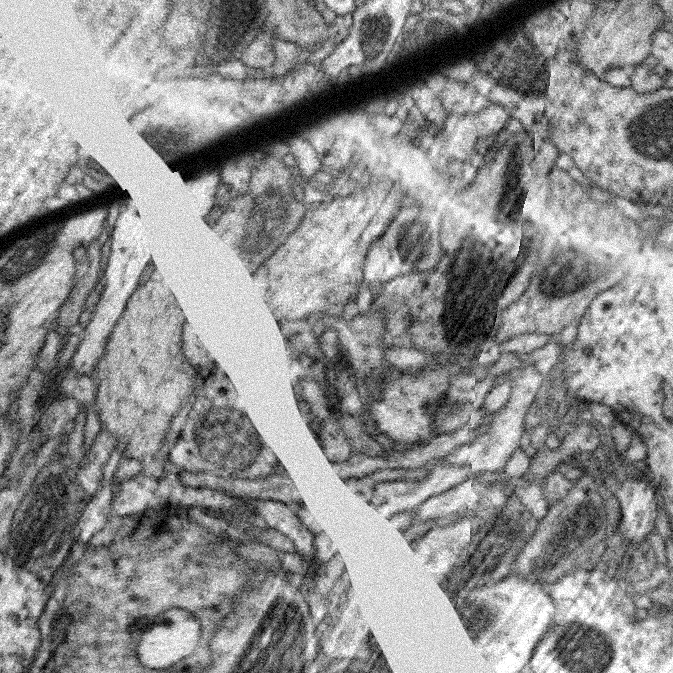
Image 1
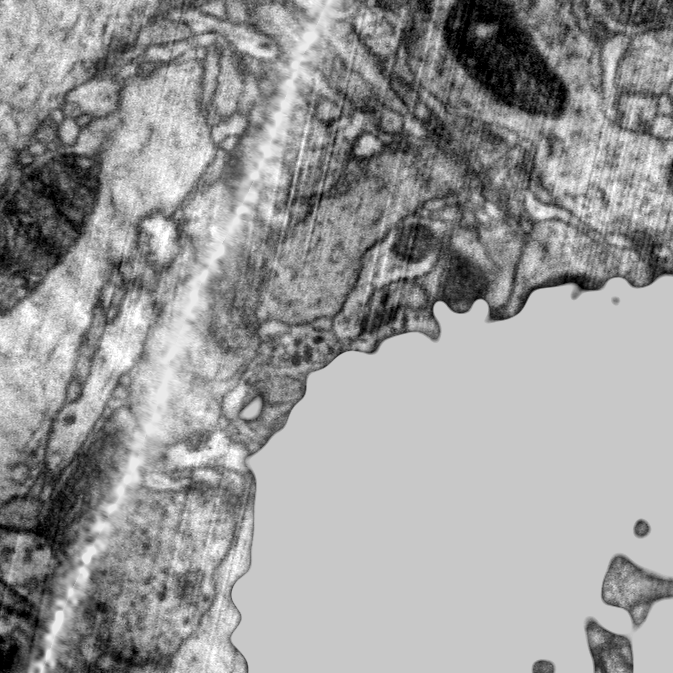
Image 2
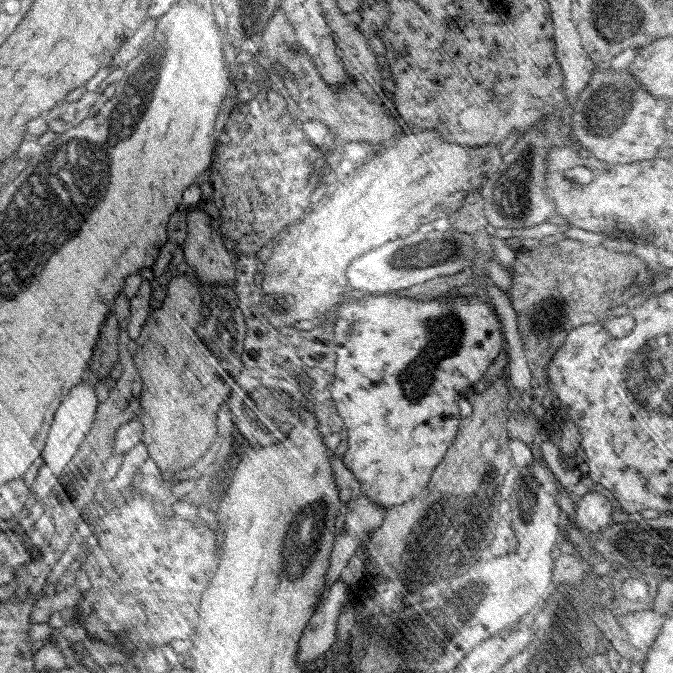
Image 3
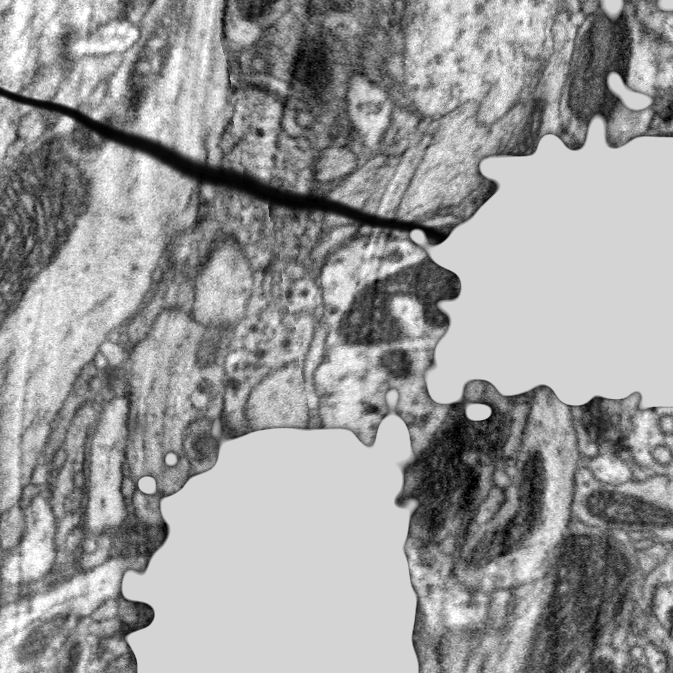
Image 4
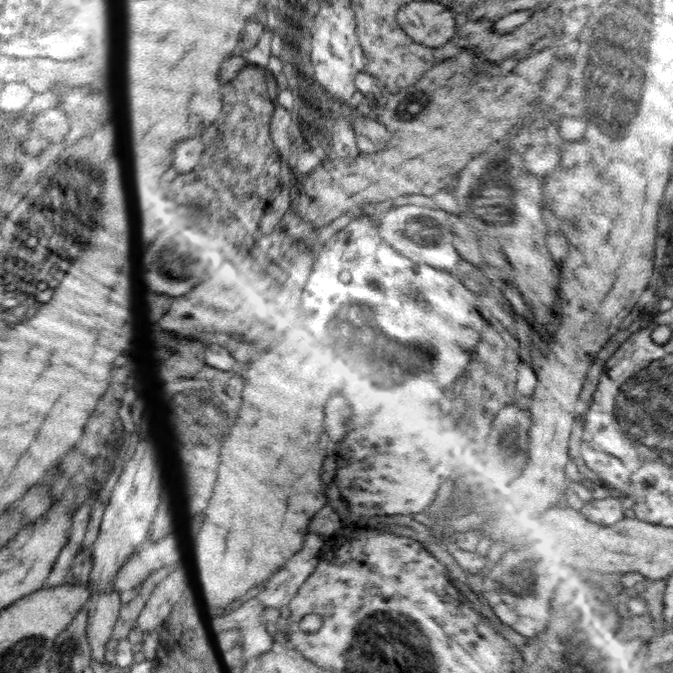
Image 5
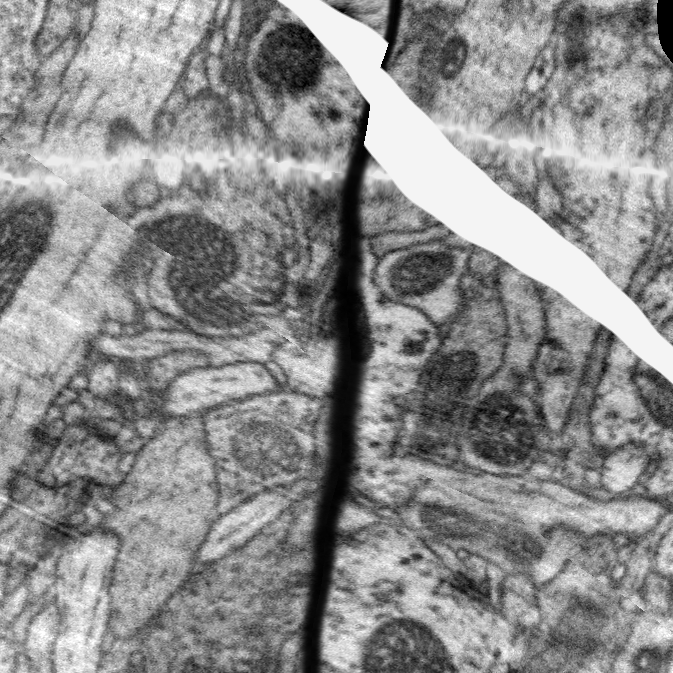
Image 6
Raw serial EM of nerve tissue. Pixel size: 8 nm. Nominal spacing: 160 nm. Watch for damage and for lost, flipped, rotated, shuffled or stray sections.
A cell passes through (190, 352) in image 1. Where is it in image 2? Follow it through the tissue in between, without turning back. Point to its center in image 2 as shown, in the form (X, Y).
(308, 277)

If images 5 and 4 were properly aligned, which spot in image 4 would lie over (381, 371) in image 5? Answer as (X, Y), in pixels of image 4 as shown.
(393, 335)

